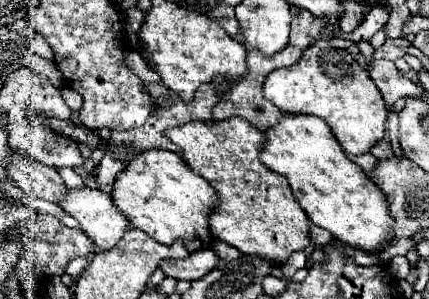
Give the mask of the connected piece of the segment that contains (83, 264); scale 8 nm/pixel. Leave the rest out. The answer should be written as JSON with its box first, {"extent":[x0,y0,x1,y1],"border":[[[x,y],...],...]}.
{"extent":[65,257,89,277],"border":[[[76,257],[72,259],[65,270],[65,272],[72,277],[78,277],[87,267],[89,266],[89,262],[85,257]]]}

